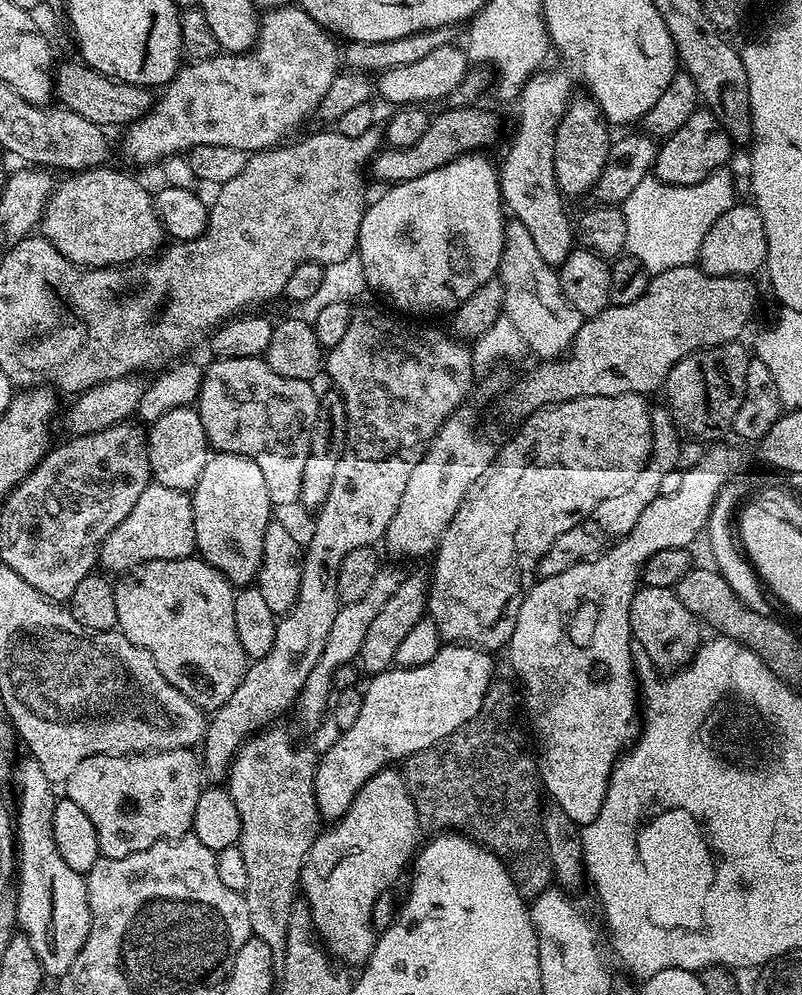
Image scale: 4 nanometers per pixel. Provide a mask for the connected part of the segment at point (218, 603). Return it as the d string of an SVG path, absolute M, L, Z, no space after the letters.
M190 555L181 560L151 560L139 564L132 571L123 573L114 587L118 630L134 642L134 646L142 646L152 655L158 670L162 670L162 678L166 678L174 690L182 690L194 706L215 710L224 705L230 694L238 690L250 663L242 650L242 642L238 642L238 630L234 630L234 585L221 572L214 570L214 566Z

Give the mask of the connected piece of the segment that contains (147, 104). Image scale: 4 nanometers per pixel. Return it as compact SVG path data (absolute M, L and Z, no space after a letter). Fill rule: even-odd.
M83 62L64 64L54 72L54 96L63 107L74 114L82 114L86 122L99 124L105 130L111 130L115 124L127 126L142 118L154 103L154 92L137 84L122 84L113 77L95 72ZM60 68L60 69L59 69ZM60 99L60 100L59 100Z

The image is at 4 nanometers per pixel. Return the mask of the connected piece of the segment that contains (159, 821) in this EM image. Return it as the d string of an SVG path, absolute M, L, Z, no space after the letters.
M191 748L135 756L91 756L64 781L62 792L94 822L101 856L126 858L154 842L176 840L193 831L195 806L202 791L200 776L202 760Z

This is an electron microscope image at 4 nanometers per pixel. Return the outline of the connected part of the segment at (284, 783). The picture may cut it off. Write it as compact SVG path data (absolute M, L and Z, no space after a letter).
M269 726L245 740L243 746L238 750L238 754L232 759L232 766L228 769L226 777L227 792L234 800L235 806L238 808L238 815L241 819L241 836L240 849L242 850L242 858L246 858L247 885L244 893L244 901L246 902L246 910L250 910L250 926L252 934L258 938L262 938L262 942L266 942L266 946L270 946L270 954L272 955L273 965L279 966L284 963L286 958L286 926L290 926L290 914L292 908L298 902L298 889L300 886L300 868L304 865L306 854L310 850L310 846L315 842L317 836L322 831L322 821L320 819L320 811L318 810L318 802L314 794L314 774L316 773L316 765L318 756L311 747L299 748L292 741L292 736L286 729L281 726Z

